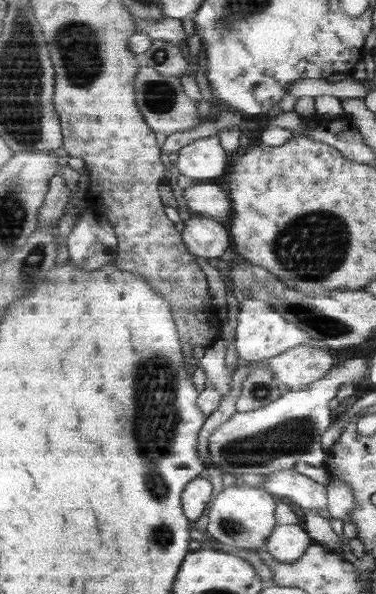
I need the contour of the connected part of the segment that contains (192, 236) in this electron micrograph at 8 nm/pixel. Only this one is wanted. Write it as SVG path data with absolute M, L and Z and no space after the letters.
M192 214L185 221L182 238L188 250L205 259L221 258L233 246L229 226L204 215Z

